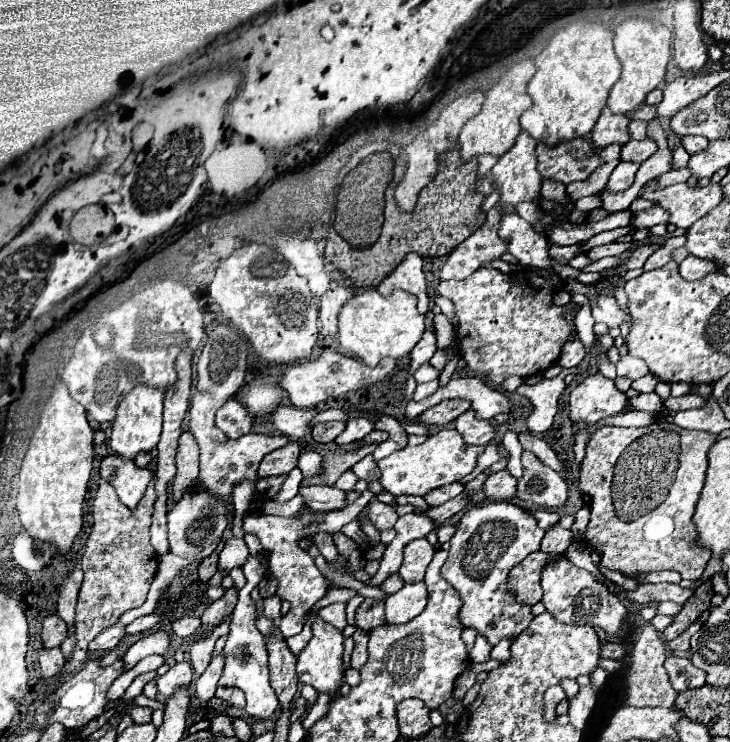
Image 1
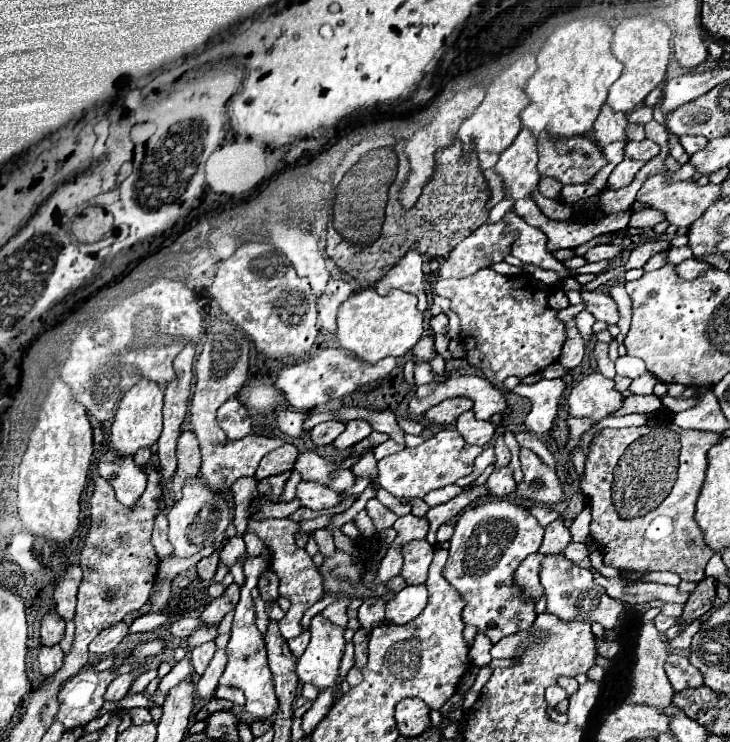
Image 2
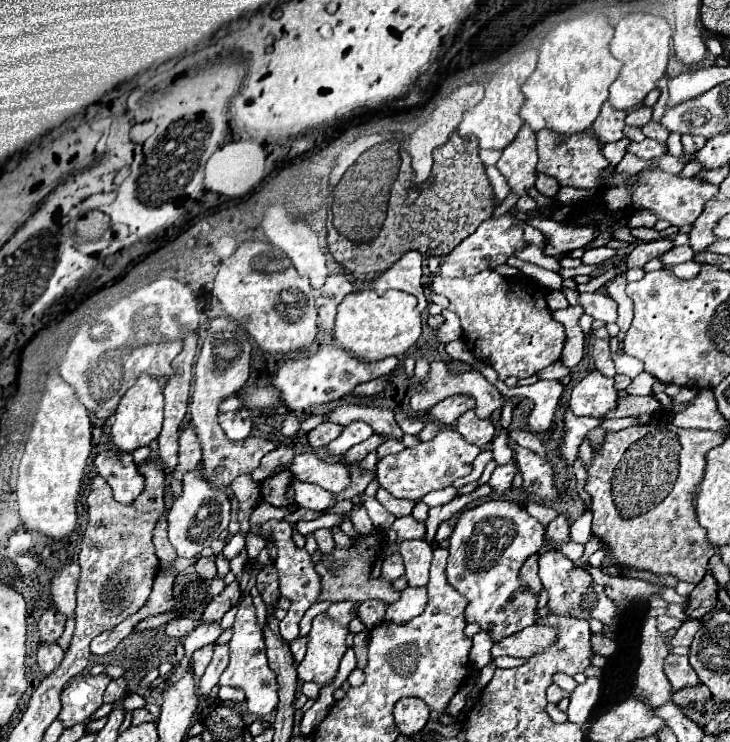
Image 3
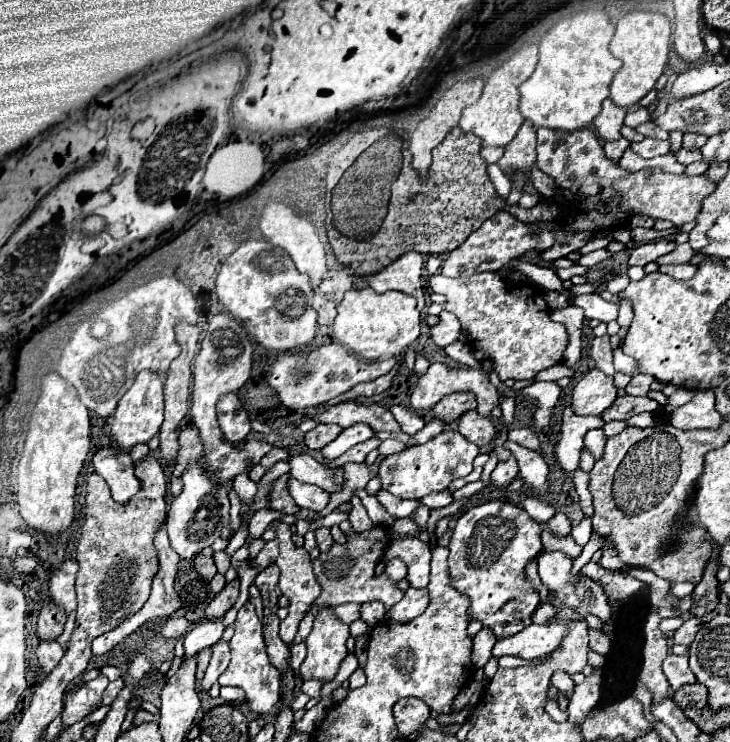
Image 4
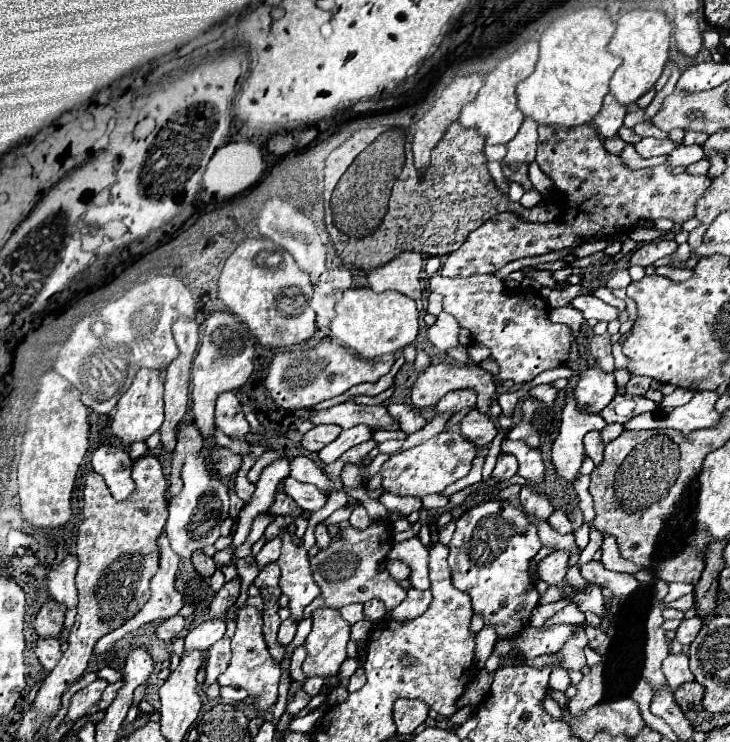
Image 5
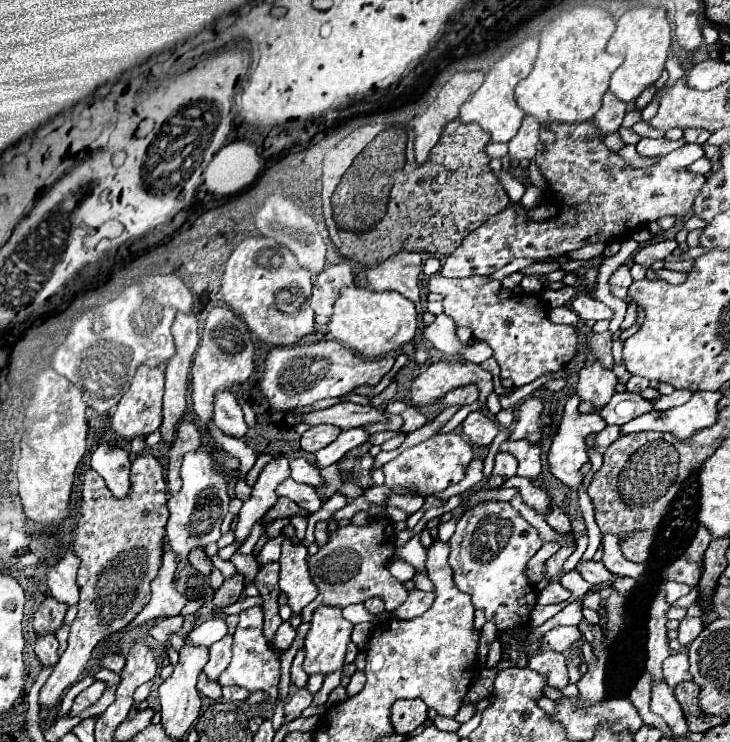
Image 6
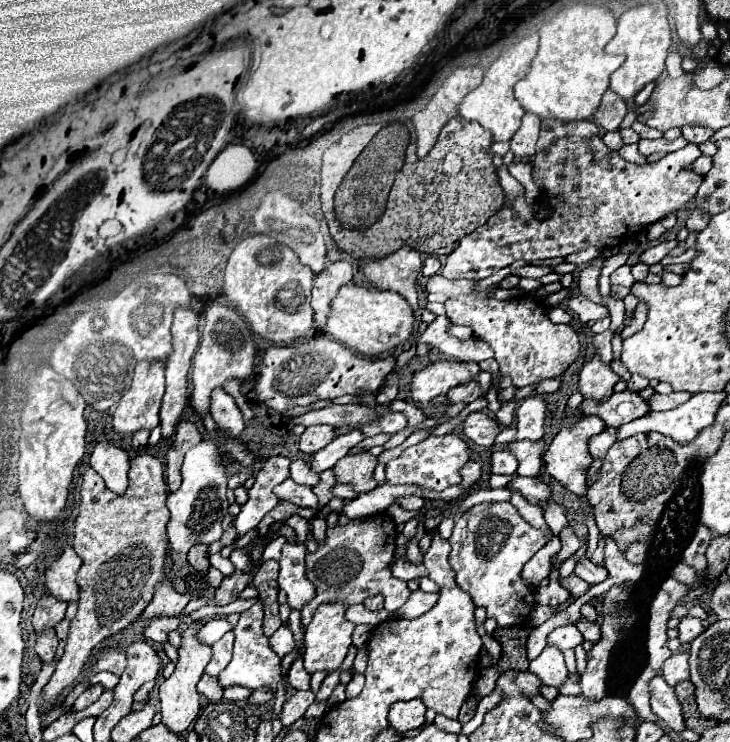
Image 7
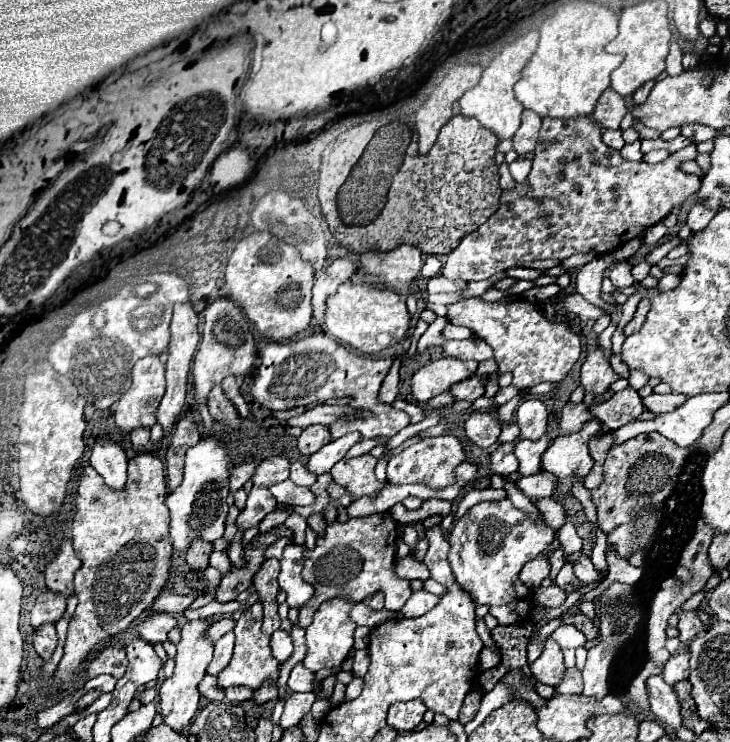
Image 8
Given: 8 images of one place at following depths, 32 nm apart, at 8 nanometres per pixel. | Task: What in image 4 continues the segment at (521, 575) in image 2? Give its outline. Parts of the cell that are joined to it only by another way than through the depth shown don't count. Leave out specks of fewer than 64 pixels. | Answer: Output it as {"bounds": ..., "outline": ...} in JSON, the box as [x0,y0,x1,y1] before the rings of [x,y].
{"bounds":[524,558,542,590],"outline":[[[532,558],[528,564],[526,564],[526,568],[524,568],[524,574],[526,574],[526,580],[538,590],[540,586],[542,586],[542,582],[540,582],[540,578],[538,578],[538,568],[536,568],[536,558]]]}

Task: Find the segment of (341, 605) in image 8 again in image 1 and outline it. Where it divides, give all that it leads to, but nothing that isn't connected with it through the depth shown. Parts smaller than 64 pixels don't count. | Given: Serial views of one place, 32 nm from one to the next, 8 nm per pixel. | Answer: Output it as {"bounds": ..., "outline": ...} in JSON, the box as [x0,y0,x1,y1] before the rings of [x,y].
{"bounds":[296,618,344,694],"outline":[[[316,618],[312,622],[312,630],[314,630],[312,640],[298,654],[298,664],[296,664],[298,678],[300,678],[302,684],[310,684],[318,692],[338,694],[342,684],[344,684],[344,660],[342,660],[342,652],[344,652],[342,640],[344,640],[344,636],[342,636],[340,630],[336,630],[334,626],[330,626],[322,618]]]}

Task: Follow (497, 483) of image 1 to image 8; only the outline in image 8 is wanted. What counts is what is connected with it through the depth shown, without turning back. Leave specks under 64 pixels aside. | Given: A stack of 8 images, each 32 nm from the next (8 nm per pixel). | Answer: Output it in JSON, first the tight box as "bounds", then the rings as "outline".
{"bounds":[492,442,518,476],"outline":[[[514,442],[502,444],[494,454],[492,454],[492,472],[494,474],[502,474],[502,476],[510,476],[512,472],[518,470],[518,460],[512,454],[512,446]]]}

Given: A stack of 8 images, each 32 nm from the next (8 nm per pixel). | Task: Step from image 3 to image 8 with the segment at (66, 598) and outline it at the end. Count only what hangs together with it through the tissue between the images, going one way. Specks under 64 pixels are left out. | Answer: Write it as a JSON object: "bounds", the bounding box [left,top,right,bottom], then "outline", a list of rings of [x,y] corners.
{"bounds":[44,540,80,598],"outline":[[[64,540],[62,546],[60,546],[60,552],[58,552],[58,556],[56,556],[56,560],[52,560],[52,562],[46,566],[46,570],[44,570],[48,590],[58,592],[58,594],[64,596],[64,598],[74,596],[72,578],[74,578],[74,574],[76,574],[78,568],[80,568],[80,560],[78,560],[78,556],[74,554],[72,542],[70,542],[70,540]]]}

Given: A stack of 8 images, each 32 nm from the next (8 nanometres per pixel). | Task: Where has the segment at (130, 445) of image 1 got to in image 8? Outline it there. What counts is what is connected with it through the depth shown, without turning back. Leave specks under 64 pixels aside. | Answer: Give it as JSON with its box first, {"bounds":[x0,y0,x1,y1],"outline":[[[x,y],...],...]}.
{"bounds":[114,356,164,434],"outline":[[[146,356],[138,360],[132,368],[132,386],[128,392],[116,402],[114,422],[116,428],[130,434],[136,428],[152,428],[156,424],[156,410],[164,396],[164,360],[160,356]]]}

